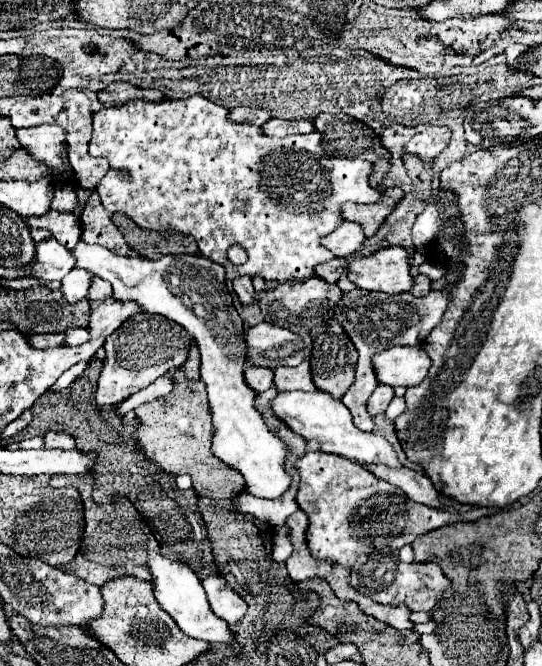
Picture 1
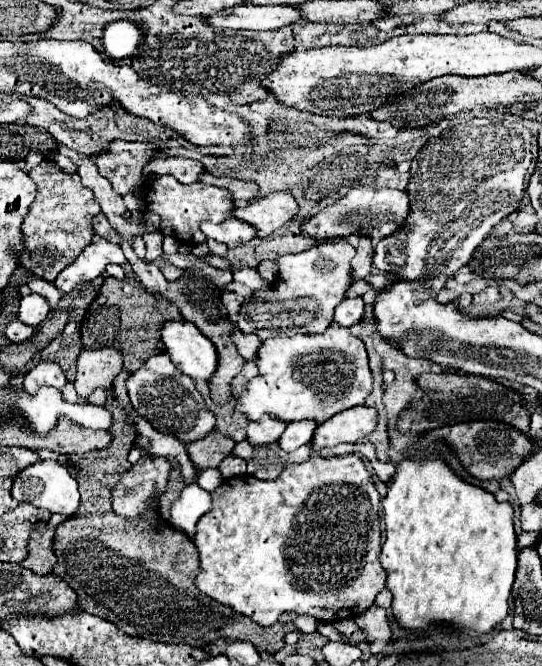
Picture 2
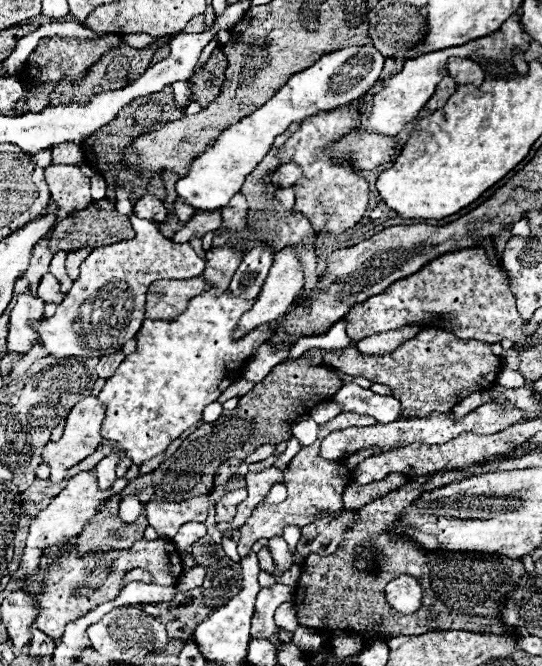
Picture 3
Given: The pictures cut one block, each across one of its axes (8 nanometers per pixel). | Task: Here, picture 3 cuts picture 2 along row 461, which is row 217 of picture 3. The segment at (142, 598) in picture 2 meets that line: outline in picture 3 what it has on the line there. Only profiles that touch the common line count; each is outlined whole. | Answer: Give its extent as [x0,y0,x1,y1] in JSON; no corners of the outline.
[50,200,135,254]

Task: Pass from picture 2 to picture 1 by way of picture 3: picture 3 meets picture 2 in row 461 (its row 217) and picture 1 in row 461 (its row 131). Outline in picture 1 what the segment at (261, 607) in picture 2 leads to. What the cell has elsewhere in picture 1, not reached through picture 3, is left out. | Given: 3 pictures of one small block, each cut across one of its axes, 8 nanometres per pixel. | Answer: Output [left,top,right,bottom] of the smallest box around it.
[296,452,458,568]

